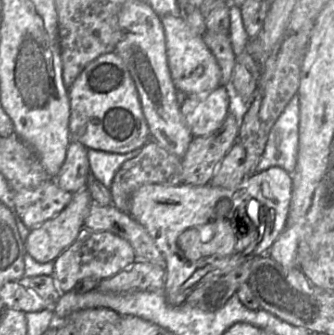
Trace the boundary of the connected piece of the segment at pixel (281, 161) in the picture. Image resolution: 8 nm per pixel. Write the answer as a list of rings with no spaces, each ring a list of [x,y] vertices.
[[[295,94],[272,127],[256,172],[281,167],[293,174],[297,164],[300,105]]]

